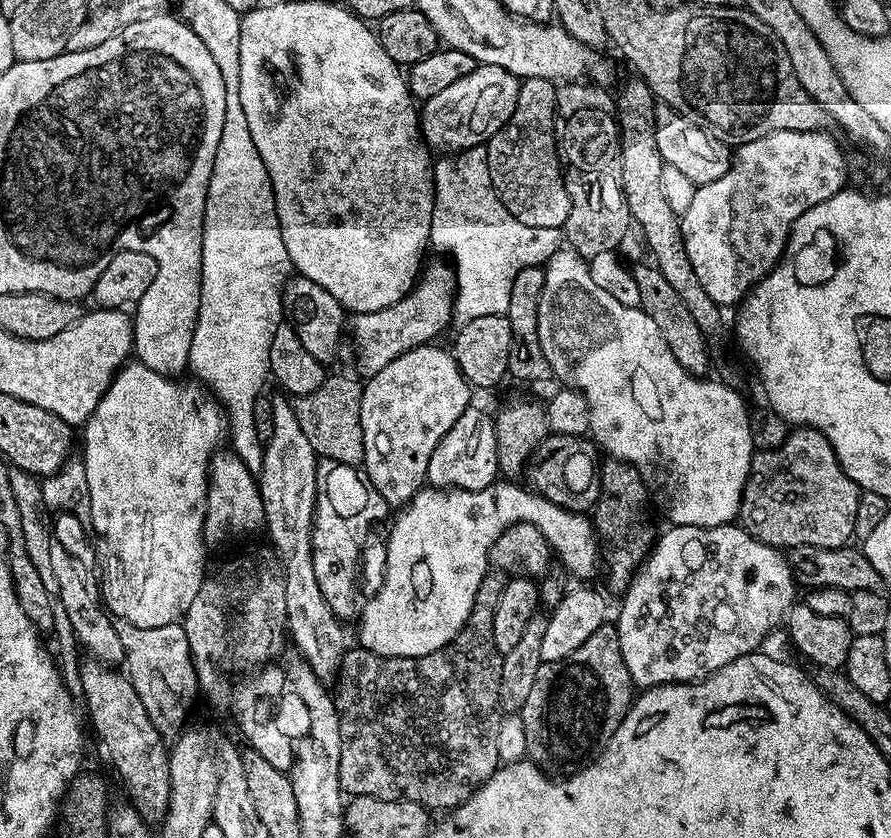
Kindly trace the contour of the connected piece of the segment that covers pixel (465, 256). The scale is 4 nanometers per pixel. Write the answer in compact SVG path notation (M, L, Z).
M485 145L478 147L470 147L464 152L459 153L455 158L448 156L441 157L440 160L433 165L433 192L434 198L434 210L431 211L431 234L429 236L429 243L431 247L435 247L438 251L444 254L450 254L452 257L452 265L456 270L456 300L453 308L453 315L457 323L464 323L466 321L472 321L474 318L485 317L486 314L494 314L495 316L505 315L510 304L510 289L514 284L514 278L526 268L539 267L545 265L549 258L554 253L561 251L563 244L565 243L563 229L558 227L530 227L520 222L518 218L510 214L506 210L506 206L502 204L502 200L498 198L497 192L494 190L493 179L490 178L489 164L488 164L488 149Z

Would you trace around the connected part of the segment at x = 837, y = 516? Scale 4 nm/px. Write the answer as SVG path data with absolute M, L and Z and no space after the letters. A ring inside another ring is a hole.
M797 427L778 449L757 451L752 457L752 473L740 499L739 523L756 540L770 544L779 550L791 550L800 546L841 548L855 534L859 498L862 490L842 470L836 452L828 439L816 428Z

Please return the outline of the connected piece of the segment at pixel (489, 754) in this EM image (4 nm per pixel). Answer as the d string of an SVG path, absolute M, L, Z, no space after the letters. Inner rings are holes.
M489 570L482 578L482 586L478 586L476 601L472 607L472 613L468 623L460 631L456 639L444 647L434 650L425 656L379 656L363 646L349 647L340 659L340 667L335 673L336 688L334 687L334 699L336 712L340 715L340 765L338 766L338 778L340 779L340 791L349 797L369 796L370 798L382 798L383 800L409 800L418 802L423 808L431 809L434 806L446 806L453 809L459 804L465 804L485 782L501 767L498 758L498 726L502 719L500 707L500 662L501 653L496 651L492 643L485 642L490 636L492 611L496 608L498 598L502 594L506 583L505 573Z

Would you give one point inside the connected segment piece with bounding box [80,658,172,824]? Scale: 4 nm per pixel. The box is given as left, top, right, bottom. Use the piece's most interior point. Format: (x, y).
(133, 743)

